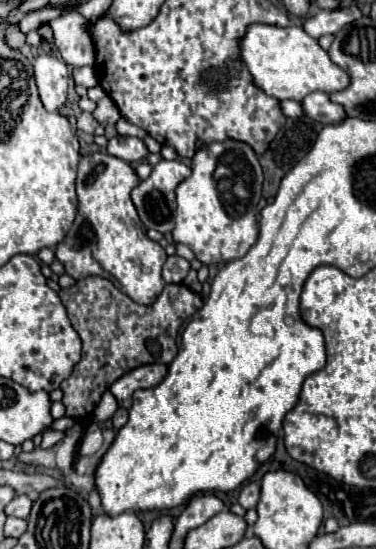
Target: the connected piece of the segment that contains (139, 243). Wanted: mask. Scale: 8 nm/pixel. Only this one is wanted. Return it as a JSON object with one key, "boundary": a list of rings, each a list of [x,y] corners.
{"boundary":[[[102,151],[84,155],[78,163],[76,215],[82,215],[82,219],[90,223],[90,231],[94,231],[94,263],[98,263],[98,267],[118,283],[122,293],[130,295],[136,303],[150,305],[166,285],[160,273],[168,255],[156,241],[148,239],[146,227],[142,227],[142,221],[138,219],[130,199],[130,191],[138,183],[140,179],[130,163]]]}

